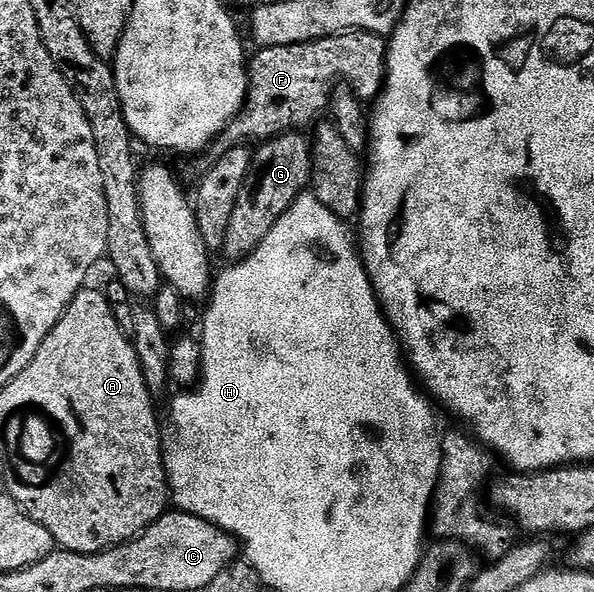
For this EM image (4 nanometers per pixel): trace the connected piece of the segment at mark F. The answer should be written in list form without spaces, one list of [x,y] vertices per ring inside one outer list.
[[[335,33],[333,37],[320,37],[317,41],[260,47],[255,51],[248,61],[248,94],[244,105],[212,142],[213,154],[222,154],[252,141],[263,143],[279,133],[304,127],[300,125],[311,126],[319,113],[329,112],[332,93],[341,83],[351,85],[359,101],[375,102],[388,71],[388,41],[379,33]]]

